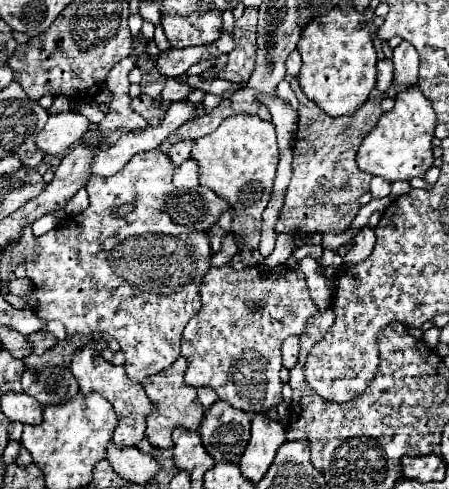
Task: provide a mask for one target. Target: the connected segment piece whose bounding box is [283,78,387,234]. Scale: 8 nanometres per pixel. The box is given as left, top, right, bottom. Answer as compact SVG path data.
M291 80L291 88L299 100L299 122L297 122L297 132L295 132L295 144L293 144L293 176L287 188L285 196L285 224L287 224L287 234L341 234L347 230L347 226L353 222L353 218L359 212L359 198L369 192L369 182L371 174L363 174L357 168L355 156L361 140L365 134L373 130L377 124L379 116L383 114L381 110L381 100L387 98L387 92L379 92L377 88L369 94L369 100L353 114L353 116L341 116L341 118L331 118L327 116L317 104L313 104L301 90L299 80Z

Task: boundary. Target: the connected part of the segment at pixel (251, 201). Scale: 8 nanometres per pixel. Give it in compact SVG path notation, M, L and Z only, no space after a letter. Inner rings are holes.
M251 114L229 116L213 134L195 140L191 158L199 164L199 182L211 188L219 198L227 200L227 204L235 210L231 234L243 238L245 246L239 252L241 262L245 262L245 266L263 264L265 258L259 254L261 214L271 198L271 188L279 162L275 126Z

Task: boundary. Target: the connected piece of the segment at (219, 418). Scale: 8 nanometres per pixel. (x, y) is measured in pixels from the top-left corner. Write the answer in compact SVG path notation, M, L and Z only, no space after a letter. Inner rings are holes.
M217 400L205 410L199 426L201 442L215 462L239 462L249 442L251 418L243 410Z

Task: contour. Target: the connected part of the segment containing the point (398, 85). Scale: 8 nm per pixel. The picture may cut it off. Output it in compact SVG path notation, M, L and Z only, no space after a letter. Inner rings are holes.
M401 42L397 50L393 52L393 66L395 66L395 92L405 90L407 86L417 84L417 66L419 66L419 54L409 42Z

